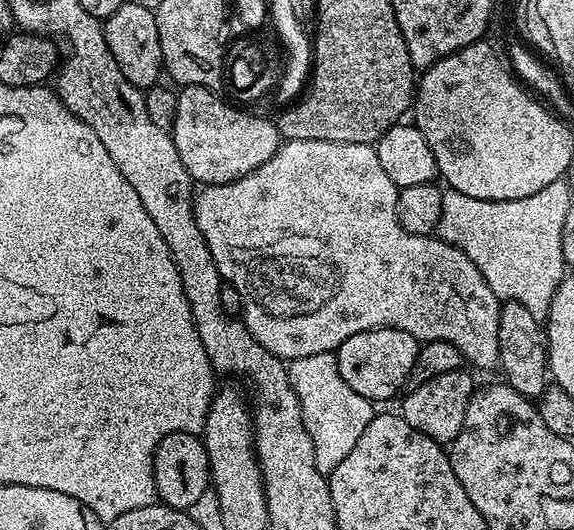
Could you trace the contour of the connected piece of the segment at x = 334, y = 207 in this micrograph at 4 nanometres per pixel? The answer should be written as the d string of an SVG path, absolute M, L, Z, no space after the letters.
M294 140L285 141L254 172L242 176L233 182L217 186L201 185L195 191L192 207L198 228L206 240L206 248L210 248L210 256L214 256L214 264L218 268L221 279L234 287L241 297L242 321L253 336L274 356L291 360L302 356L318 356L331 354L350 336L358 332L366 332L374 328L398 328L402 332L410 332L417 342L423 344L442 340L454 344L460 350L463 361L469 367L477 366L480 370L496 370L500 365L499 318L502 307L501 299L486 284L482 272L470 260L470 256L462 253L457 246L452 246L439 236L406 232L398 220L398 204L400 190L386 176L382 163L378 160L378 152L372 144L350 144L349 142L327 142L326 140Z

